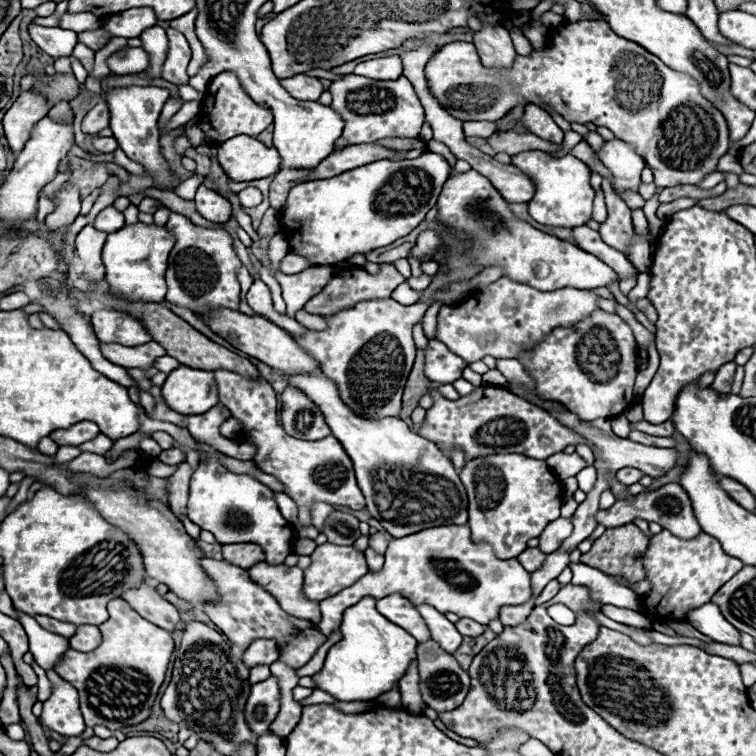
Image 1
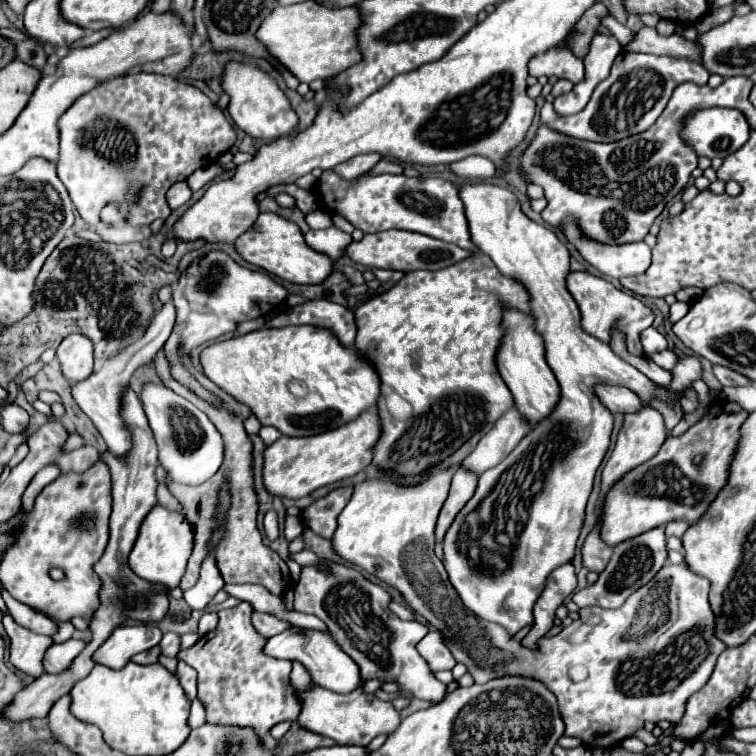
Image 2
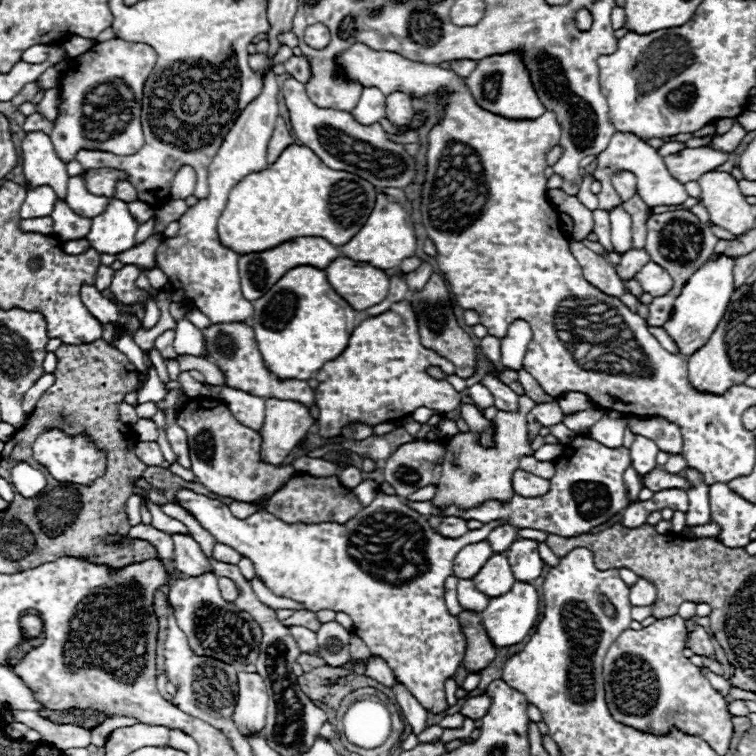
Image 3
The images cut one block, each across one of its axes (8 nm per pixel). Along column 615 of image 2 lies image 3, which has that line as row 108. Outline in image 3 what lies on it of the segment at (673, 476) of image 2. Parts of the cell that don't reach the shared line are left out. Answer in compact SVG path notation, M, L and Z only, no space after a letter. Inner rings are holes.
M518 50L506 52L506 54L494 54L488 58L482 58L474 70L466 78L466 86L476 98L478 106L492 110L494 114L502 114L506 118L538 118L546 112L540 98L534 92L530 72L522 62L522 54Z

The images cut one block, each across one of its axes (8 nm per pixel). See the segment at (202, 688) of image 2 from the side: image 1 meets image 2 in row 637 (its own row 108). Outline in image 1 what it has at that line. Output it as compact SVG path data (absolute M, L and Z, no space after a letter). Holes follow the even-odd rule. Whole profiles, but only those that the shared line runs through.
M226 72L216 76L208 90L206 90L206 100L204 100L204 116L200 116L200 128L208 134L208 124L214 130L216 136L210 136L214 142L226 142L232 136L238 134L248 134L248 136L258 136L272 124L272 114L268 110L258 108L258 104L244 92L240 80L236 74Z

